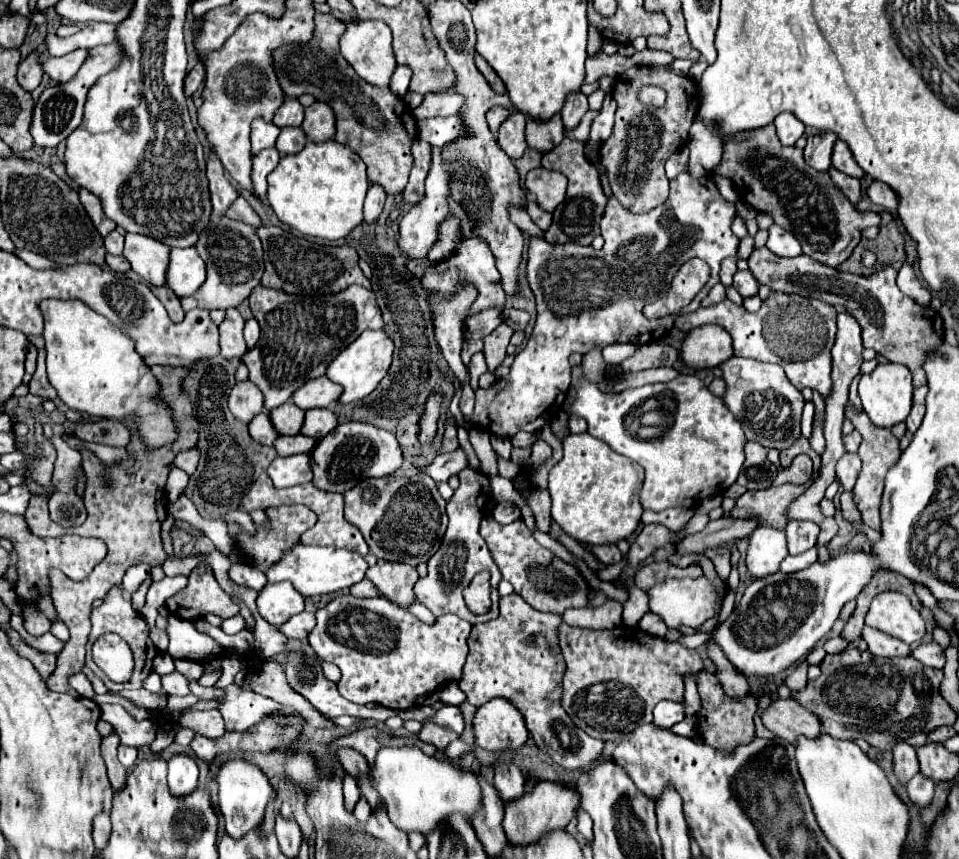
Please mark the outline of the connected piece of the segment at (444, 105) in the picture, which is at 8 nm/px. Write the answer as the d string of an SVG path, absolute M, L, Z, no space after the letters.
M430 92L424 96L420 106L411 110L411 113L416 120L421 120L429 117L457 115L463 110L463 107L463 96L457 93Z

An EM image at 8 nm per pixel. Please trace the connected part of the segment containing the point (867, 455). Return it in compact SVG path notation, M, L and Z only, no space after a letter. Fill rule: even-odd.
M847 405L847 419L853 421L855 429L863 435L863 443L859 447L859 457L863 461L863 469L857 477L855 489L853 489L853 499L863 515L863 523L871 529L881 529L881 517L879 517L879 505L881 505L881 495L883 495L883 479L887 475L887 471L897 465L899 457L901 457L901 449L899 449L899 441L895 439L895 435L889 429L877 427L869 421L869 417L865 413L855 413L851 409L853 405Z

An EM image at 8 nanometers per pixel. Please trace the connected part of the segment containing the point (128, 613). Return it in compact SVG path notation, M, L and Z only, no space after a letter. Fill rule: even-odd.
M113 587L109 593L107 593L107 597L105 597L105 603L101 605L101 607L97 607L97 609L93 609L93 617L91 617L91 623L93 623L93 629L91 629L91 635L89 635L89 643L87 643L87 667L93 671L93 673L97 673L101 679L103 679L103 683L107 685L107 689L109 691L121 691L121 689L141 689L143 687L143 681L147 679L147 675L143 675L143 671L147 671L147 667L149 667L149 661L153 661L155 657L157 657L157 647L153 645L149 645L149 627L147 627L147 623L145 623L145 619L133 609L133 605L131 605L131 599L127 599L125 595L123 595L123 591L121 589L117 589L117 587ZM103 633L119 633L119 635L123 635L123 639L131 645L131 649L133 649L133 655L135 655L135 671L133 671L133 683L125 683L123 687L119 687L117 683L111 683L103 673L99 673L99 667L93 663L93 659L91 659L91 647L93 647L93 643L96 642Z

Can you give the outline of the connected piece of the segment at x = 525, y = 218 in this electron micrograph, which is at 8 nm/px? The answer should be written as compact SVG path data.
M511 209L511 221L517 223L517 227L521 231L525 231L529 237L542 237L544 235L544 233L537 231L537 227L531 223L529 215L525 211L521 211L521 209Z

